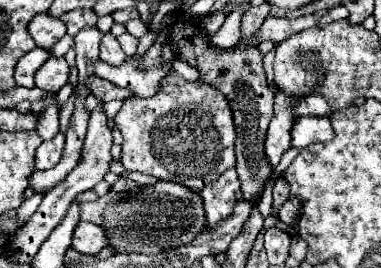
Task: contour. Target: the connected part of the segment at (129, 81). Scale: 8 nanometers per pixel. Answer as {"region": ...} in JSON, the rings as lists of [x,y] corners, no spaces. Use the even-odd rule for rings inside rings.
{"region":[[[153,44],[147,50],[147,54],[143,54],[139,60],[127,58],[127,62],[119,68],[109,66],[103,60],[97,60],[95,64],[95,74],[99,78],[105,78],[121,88],[127,88],[133,92],[133,96],[141,96],[141,98],[155,96],[155,92],[159,90],[159,82],[171,70],[173,70],[171,62],[161,60],[161,44]]]}

